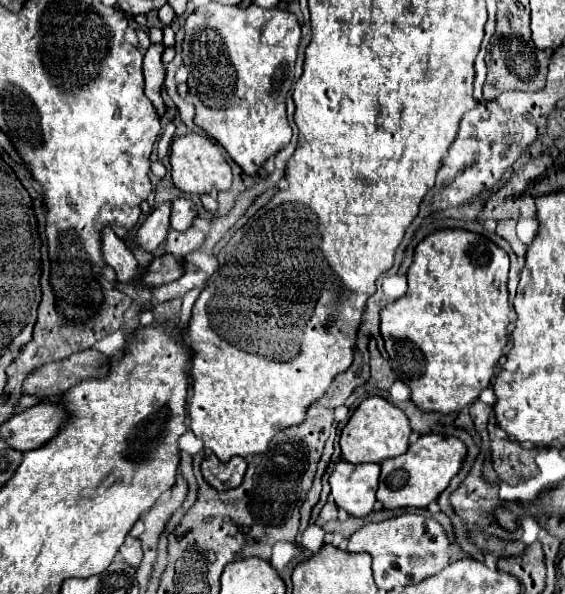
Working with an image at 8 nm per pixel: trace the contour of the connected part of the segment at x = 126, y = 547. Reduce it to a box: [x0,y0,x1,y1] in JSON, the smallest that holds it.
[120,537,142,567]

